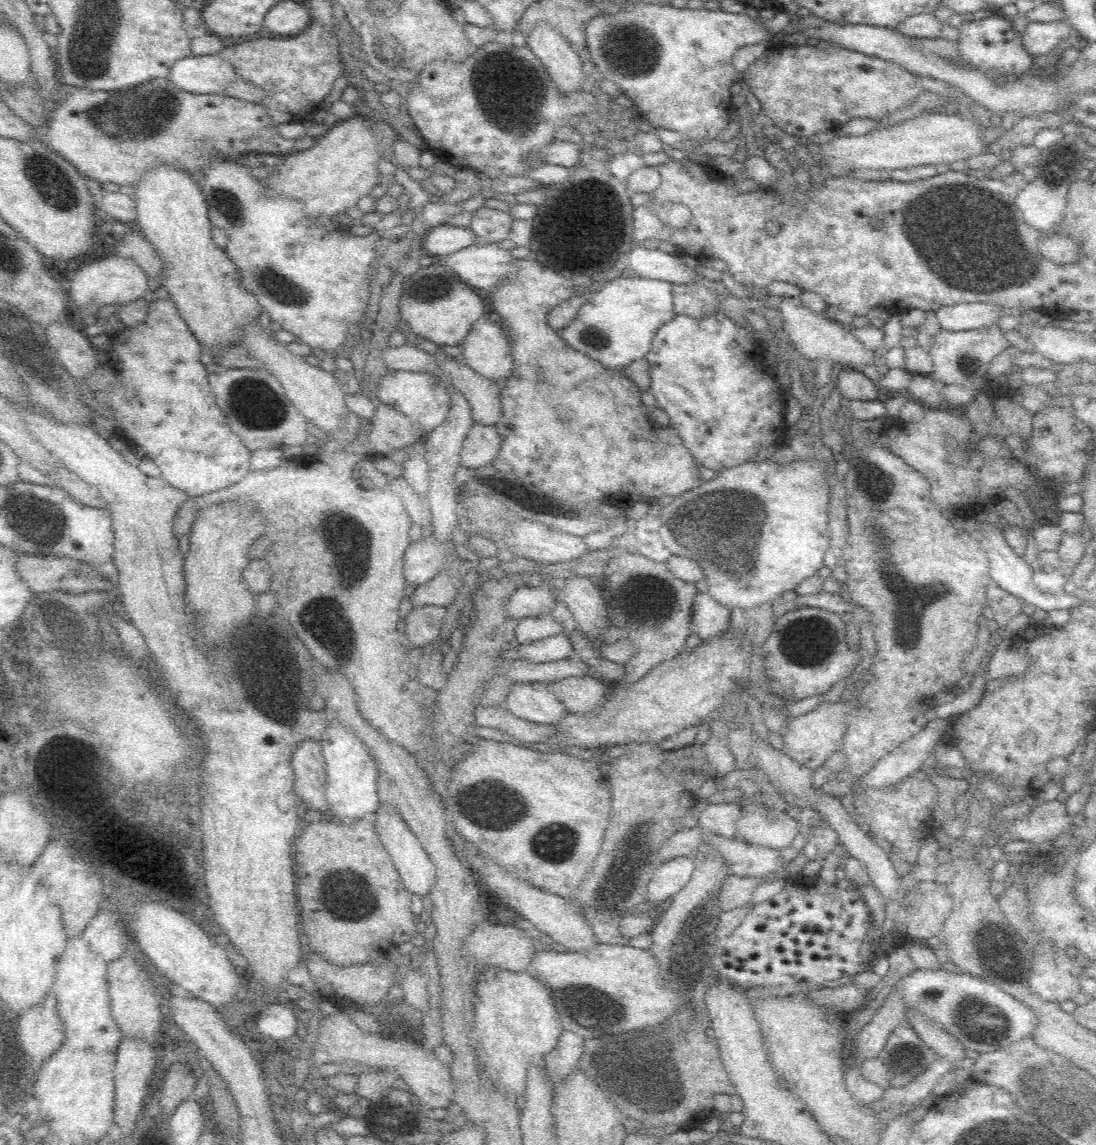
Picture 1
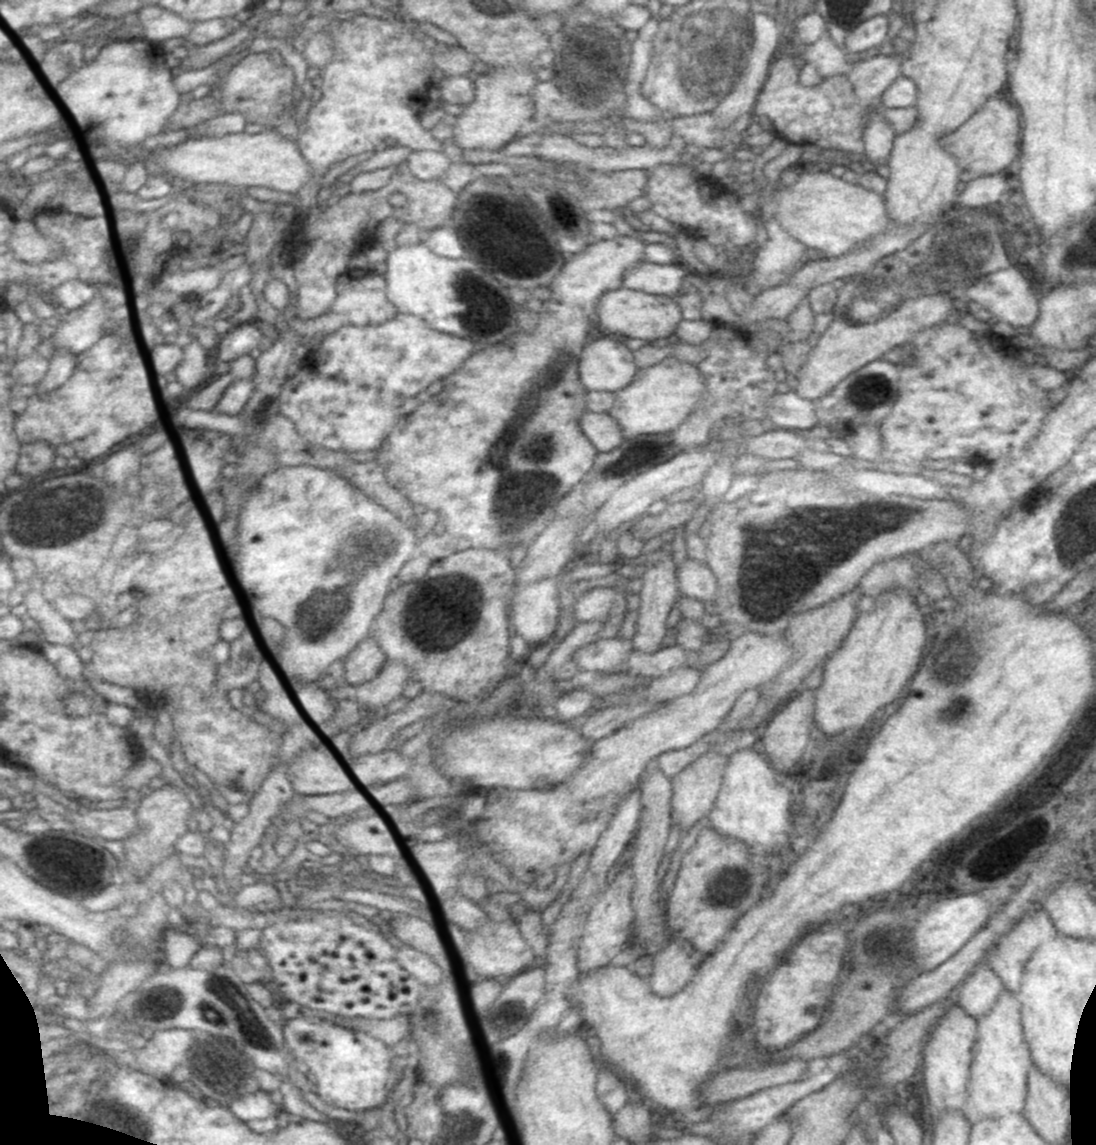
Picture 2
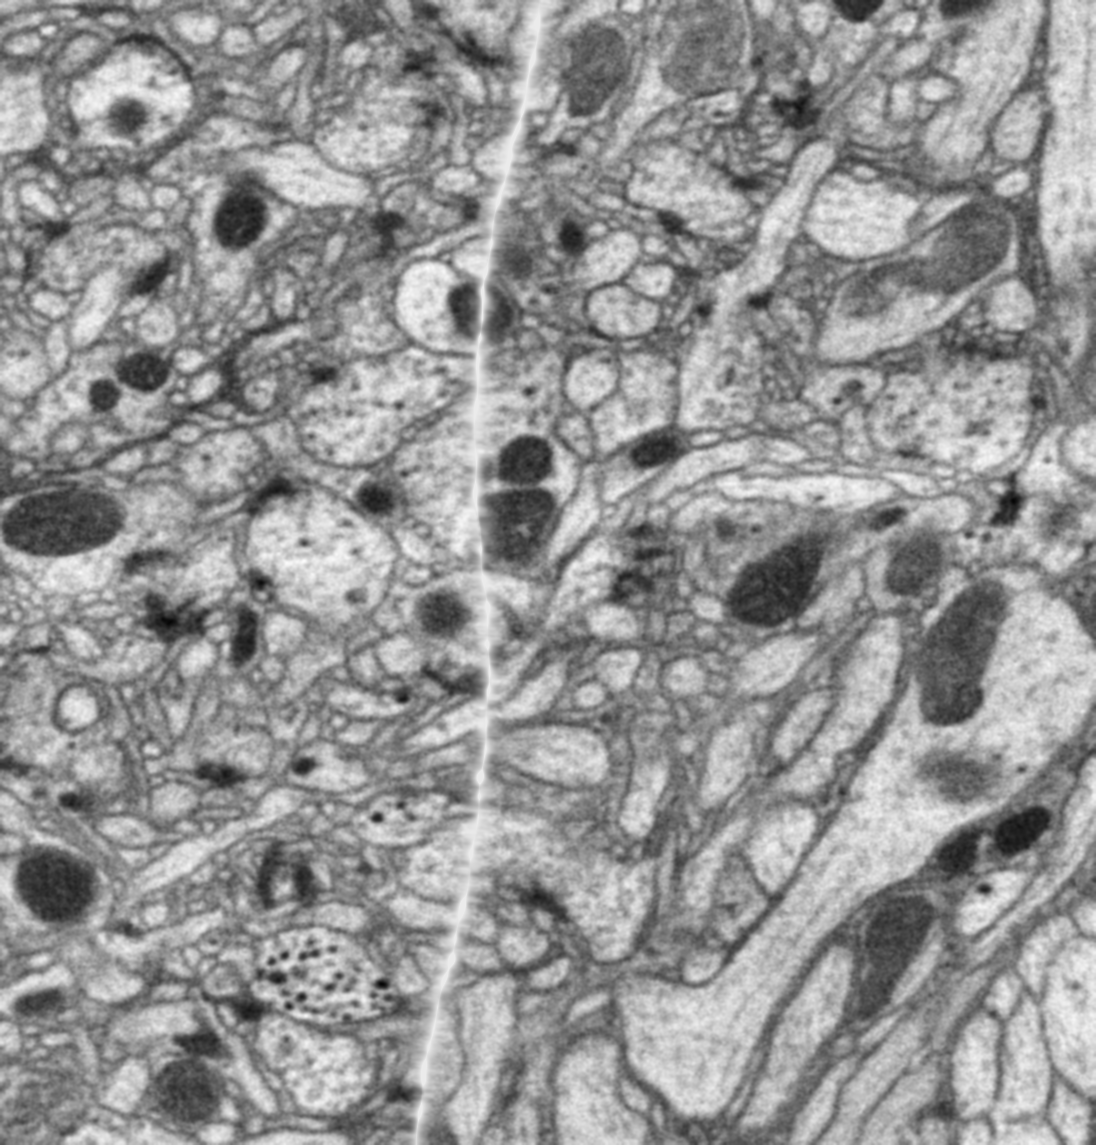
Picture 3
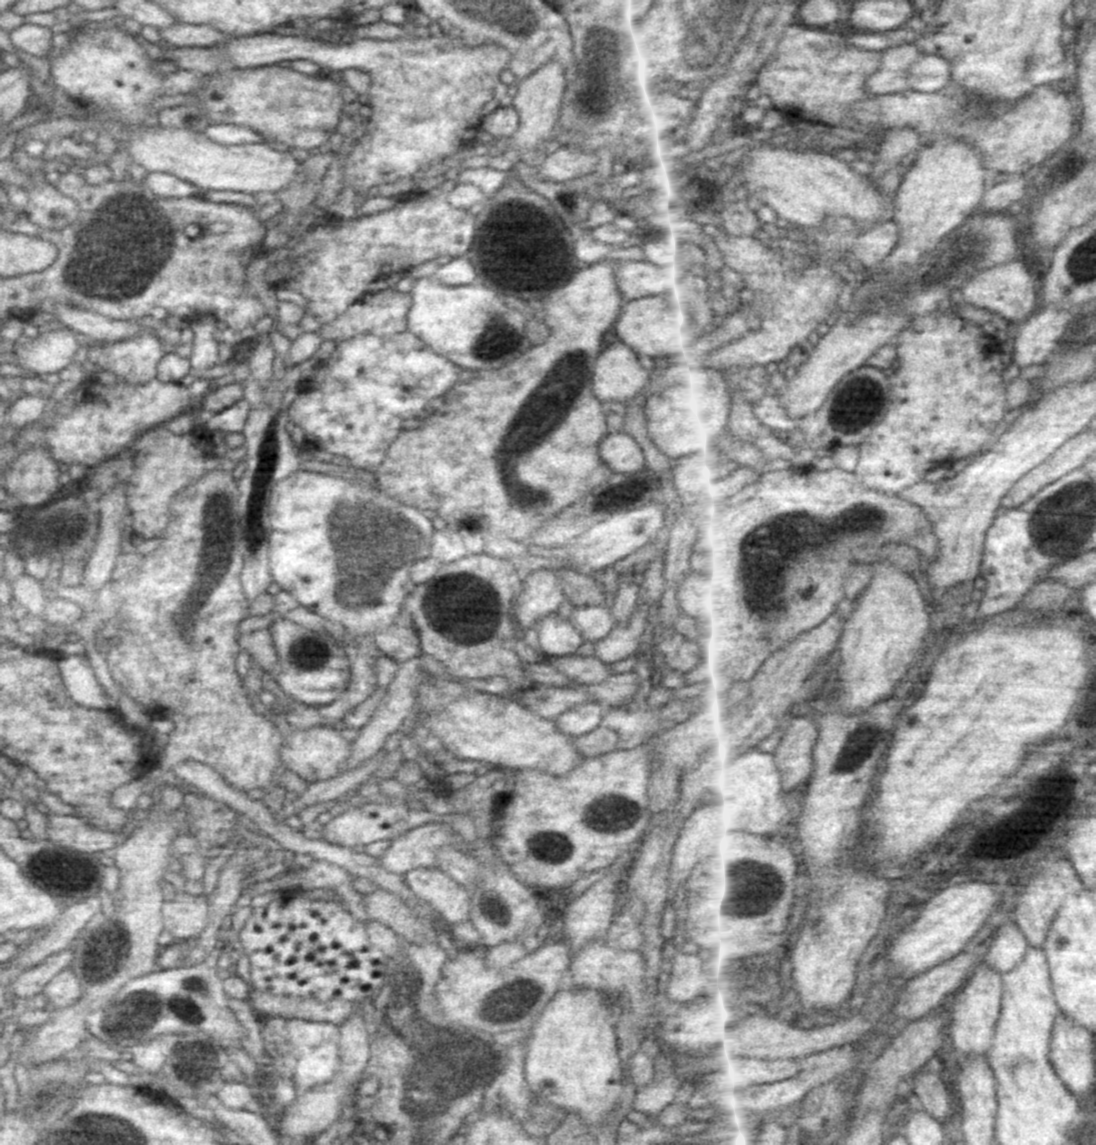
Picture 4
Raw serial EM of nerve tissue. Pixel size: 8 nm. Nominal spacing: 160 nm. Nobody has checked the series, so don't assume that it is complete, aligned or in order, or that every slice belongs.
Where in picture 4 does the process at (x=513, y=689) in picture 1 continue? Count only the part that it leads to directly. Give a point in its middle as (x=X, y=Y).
(x=581, y=719)

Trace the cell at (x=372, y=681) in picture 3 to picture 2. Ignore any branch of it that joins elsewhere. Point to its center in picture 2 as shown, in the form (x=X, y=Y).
(x=363, y=665)

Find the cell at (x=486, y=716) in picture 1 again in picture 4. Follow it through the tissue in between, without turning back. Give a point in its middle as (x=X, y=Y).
(x=601, y=740)

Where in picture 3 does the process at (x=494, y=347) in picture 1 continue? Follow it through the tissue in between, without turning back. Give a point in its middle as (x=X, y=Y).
(x=590, y=379)

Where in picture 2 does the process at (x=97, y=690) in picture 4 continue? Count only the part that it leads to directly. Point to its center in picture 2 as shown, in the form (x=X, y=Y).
(x=68, y=660)

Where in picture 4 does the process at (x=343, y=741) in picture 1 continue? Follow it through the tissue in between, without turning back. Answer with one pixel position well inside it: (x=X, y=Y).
(x=751, y=791)

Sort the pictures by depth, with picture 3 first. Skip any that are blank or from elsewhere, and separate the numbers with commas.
3, 2, 4, 1

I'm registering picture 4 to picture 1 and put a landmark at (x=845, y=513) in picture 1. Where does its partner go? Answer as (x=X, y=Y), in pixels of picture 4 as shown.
(x=248, y=523)

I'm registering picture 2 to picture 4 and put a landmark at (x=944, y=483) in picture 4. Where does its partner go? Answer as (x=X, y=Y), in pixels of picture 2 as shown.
(x=966, y=477)

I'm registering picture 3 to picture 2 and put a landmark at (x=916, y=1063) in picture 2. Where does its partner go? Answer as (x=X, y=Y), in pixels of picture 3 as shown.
(x=938, y=1046)

